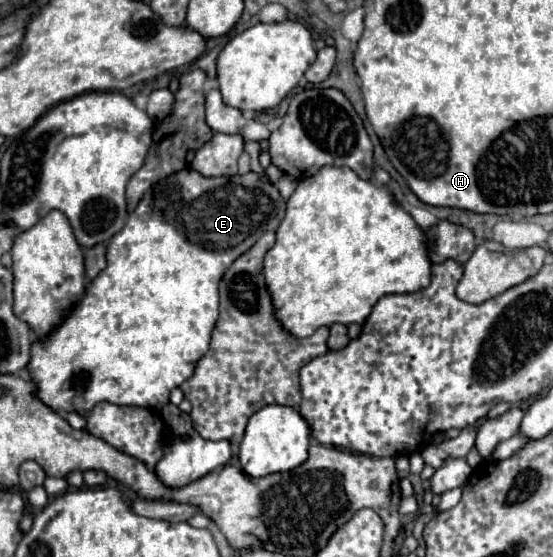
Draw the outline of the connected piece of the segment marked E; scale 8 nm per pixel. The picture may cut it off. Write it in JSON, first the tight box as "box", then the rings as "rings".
{"box":[27,167,287,411],"rings":[[[187,167],[177,173],[171,173],[169,177],[161,179],[159,183],[155,183],[141,197],[139,205],[129,215],[125,227],[111,239],[111,243],[107,247],[107,267],[89,283],[85,297],[73,307],[73,311],[69,313],[69,317],[65,319],[65,323],[61,327],[57,327],[47,339],[41,339],[33,345],[33,351],[31,351],[33,359],[29,361],[27,369],[31,373],[31,379],[37,385],[37,397],[55,411],[71,411],[73,397],[77,397],[77,395],[83,397],[85,409],[91,409],[101,401],[109,401],[115,405],[137,405],[137,407],[149,407],[149,409],[165,407],[169,403],[171,389],[179,387],[183,381],[187,381],[193,375],[197,361],[209,349],[211,331],[219,317],[219,281],[223,279],[223,275],[227,273],[231,263],[239,255],[247,253],[265,231],[275,231],[279,227],[279,223],[283,221],[285,209],[287,209],[287,201],[281,197],[275,183],[259,179],[259,175],[253,171],[249,171],[245,175],[233,175],[233,177],[203,177],[203,175],[199,175],[199,171]]]}

